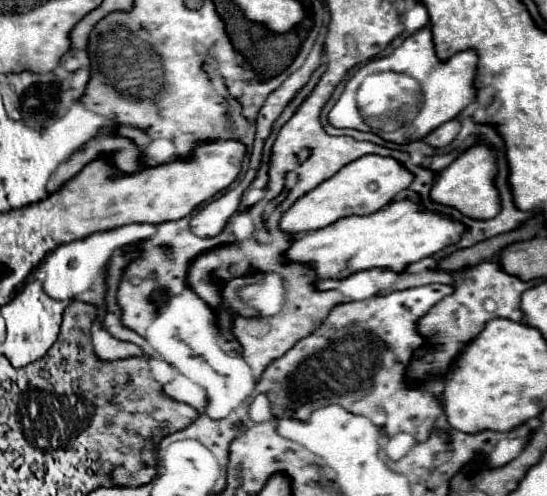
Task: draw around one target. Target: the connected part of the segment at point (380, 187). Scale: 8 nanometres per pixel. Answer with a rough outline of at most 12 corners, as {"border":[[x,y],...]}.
{"border":[[376,154],[290,206],[282,232],[318,230],[390,204],[414,176]]}

